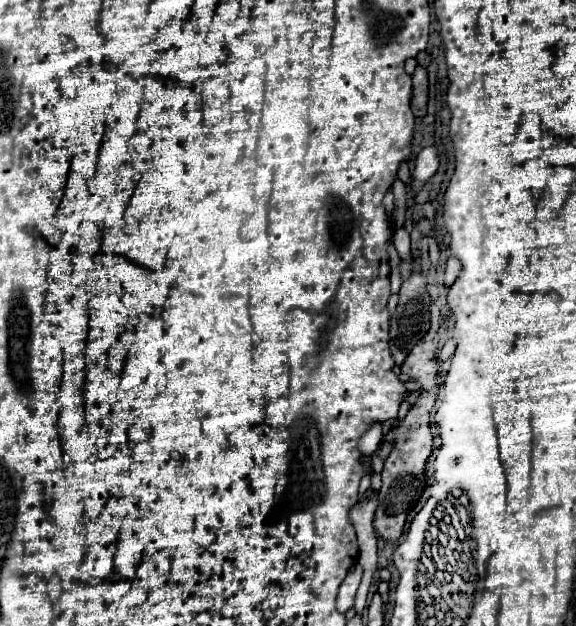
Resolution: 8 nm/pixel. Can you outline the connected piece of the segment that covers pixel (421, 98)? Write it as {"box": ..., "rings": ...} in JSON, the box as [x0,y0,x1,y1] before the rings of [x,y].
{"box":[410,66,428,116],"rings":[[[416,66],[416,72],[412,74],[412,100],[410,100],[414,116],[424,116],[426,114],[426,102],[428,102],[426,68]]]}

